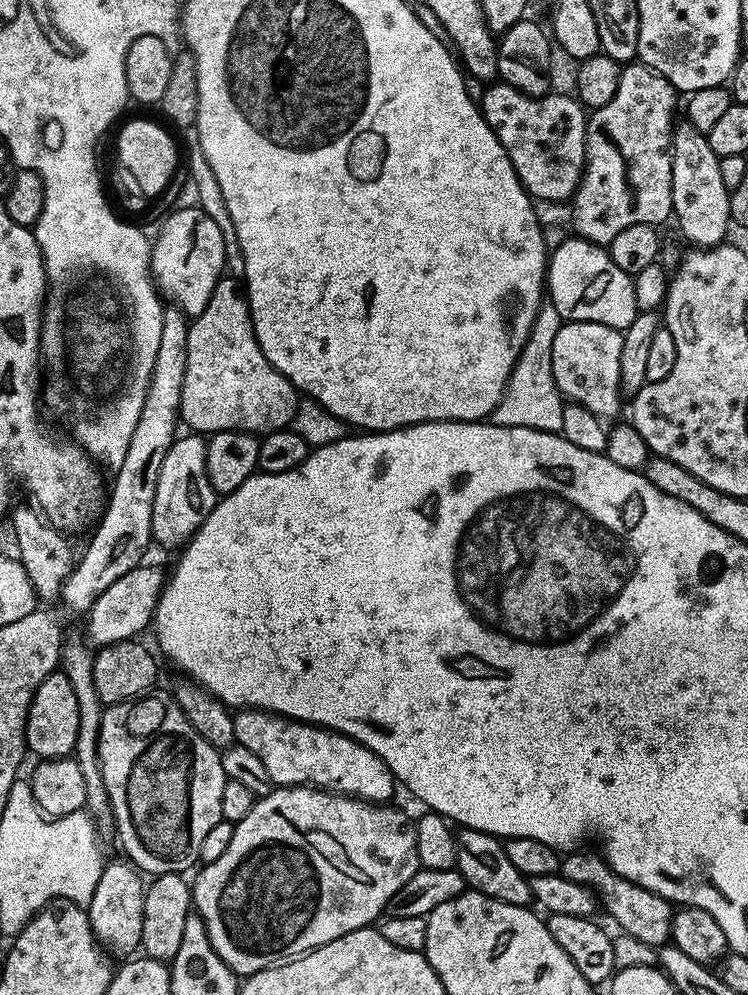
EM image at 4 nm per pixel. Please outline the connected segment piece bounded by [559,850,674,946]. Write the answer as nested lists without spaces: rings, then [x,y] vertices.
[[[569,851],[561,859],[559,875],[570,878],[570,882],[586,886],[596,893],[603,911],[605,908],[612,915],[613,922],[620,927],[617,929],[623,935],[633,936],[653,946],[667,945],[672,935],[671,922],[674,913],[672,901],[646,890],[641,884],[622,878],[608,865],[607,860],[599,851],[580,851]]]

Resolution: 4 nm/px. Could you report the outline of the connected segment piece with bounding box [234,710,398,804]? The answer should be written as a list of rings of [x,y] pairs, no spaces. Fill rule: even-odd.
[[[240,710],[234,716],[234,730],[236,743],[262,758],[262,766],[266,766],[273,785],[323,788],[325,792],[355,796],[372,804],[388,804],[398,791],[395,776],[378,754],[331,728],[303,724],[301,720],[290,720],[274,712]]]

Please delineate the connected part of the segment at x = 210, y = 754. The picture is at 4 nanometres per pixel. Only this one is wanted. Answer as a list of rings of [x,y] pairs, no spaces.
[[[145,694],[124,704],[110,704],[100,718],[98,758],[102,782],[110,798],[114,832],[120,835],[123,855],[144,874],[161,872],[187,873],[187,868],[197,867],[202,841],[206,834],[224,819],[222,814],[222,786],[224,771],[220,752],[186,718],[175,699]]]

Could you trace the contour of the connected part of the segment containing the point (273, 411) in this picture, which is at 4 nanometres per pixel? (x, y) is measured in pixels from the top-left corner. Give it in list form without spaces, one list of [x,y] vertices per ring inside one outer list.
[[[222,278],[216,284],[214,294],[210,294],[206,310],[202,310],[202,314],[194,317],[188,326],[186,378],[182,382],[180,395],[181,421],[185,425],[188,423],[192,427],[189,429],[196,434],[213,432],[267,434],[291,425],[297,403],[296,387],[271,364],[258,346],[258,338],[252,325],[252,311],[248,308],[248,298],[241,281],[236,278]]]

